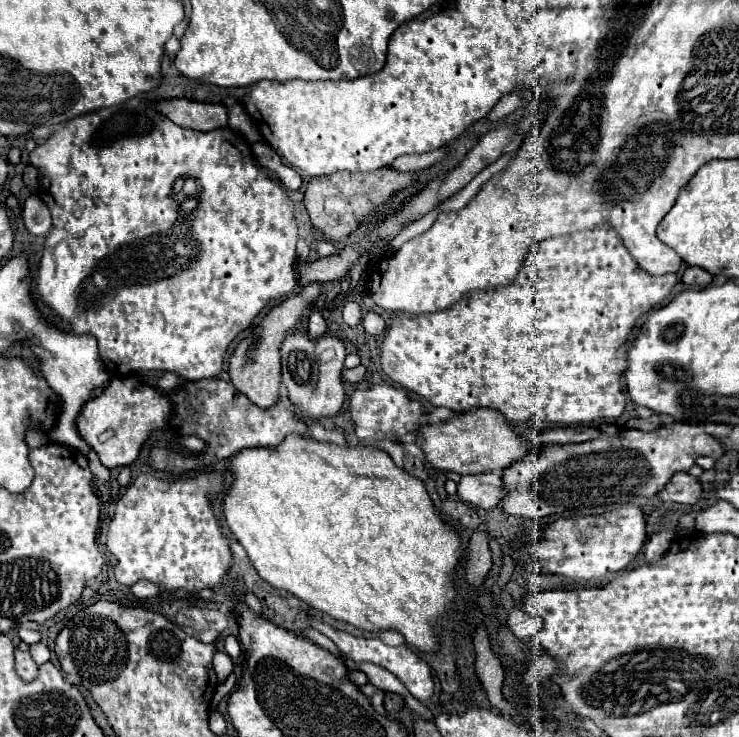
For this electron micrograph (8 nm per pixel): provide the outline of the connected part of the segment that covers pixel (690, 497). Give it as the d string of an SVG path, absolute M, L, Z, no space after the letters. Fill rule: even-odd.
M675 473L667 485L659 491L659 499L675 501L675 503L697 503L701 497L701 485L695 477L687 473Z

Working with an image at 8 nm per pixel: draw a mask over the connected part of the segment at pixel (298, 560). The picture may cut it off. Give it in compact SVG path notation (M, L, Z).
M287 435L277 447L263 447L263 449L243 449L237 455L233 455L227 463L227 471L231 473L231 483L227 485L225 497L223 497L223 515L225 521L231 529L231 533L235 535L235 539L245 547L247 557L251 559L253 567L257 569L259 577L265 579L267 583L271 583L277 589L285 589L289 593L293 593L295 597L303 599L305 603L313 605L315 609L351 623L359 629L367 629L367 631L383 631L383 629L397 629L407 643L411 643L413 647L421 649L421 651L435 651L437 645L437 637L433 631L433 621L439 619L439 615L445 615L451 605L457 599L455 587L453 587L453 571L459 563L459 535L445 525L437 513L435 507L431 503L431 497L425 491L425 485L421 479L409 475L405 469L397 467L393 463L393 459L373 447L373 445L335 445L335 443L325 443L325 441L317 441L313 437L307 439L307 435Z

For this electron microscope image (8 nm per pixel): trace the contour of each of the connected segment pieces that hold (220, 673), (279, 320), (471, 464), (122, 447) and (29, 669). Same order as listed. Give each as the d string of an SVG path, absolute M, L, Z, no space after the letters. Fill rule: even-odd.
M217 651L213 657L213 667L217 673L217 681L223 683L227 679L227 675L233 671L233 659L225 651Z
M311 283L307 287L301 287L295 295L287 297L281 305L277 305L275 309L271 309L265 319L255 325L245 339L239 341L239 345L235 347L231 359L229 359L229 377L231 383L243 393L247 395L255 405L267 409L271 407L277 399L279 399L279 381L281 381L281 355L279 355L279 343L283 343L283 337L291 331L295 331L295 327L299 327L299 323L303 321L303 317L307 317L309 307L317 301L321 293L321 283Z
M471 409L455 413L451 419L441 423L427 423L417 429L417 445L423 451L427 463L441 471L483 473L483 471L503 471L511 463L519 461L521 455L529 453L523 439L515 435L511 425L497 413L487 409Z
M135 377L127 379L111 379L111 383L103 389L101 395L89 399L81 413L77 415L77 431L83 441L99 455L101 463L107 469L115 469L119 465L129 465L137 459L141 445L151 435L153 429L161 429L167 425L171 415L169 399L157 389L141 383ZM105 431L113 431L113 437L99 443L99 435Z
M15 647L15 671L19 673L19 677L23 681L35 679L35 675L37 675L37 665L31 659L31 655L25 653L25 651L21 651L21 649L17 649L17 647Z

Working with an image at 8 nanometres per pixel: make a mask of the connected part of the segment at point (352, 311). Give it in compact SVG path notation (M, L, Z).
M348 302L348 304L345 305L342 312L343 320L350 327L357 326L357 324L359 324L362 319L361 307L358 304L354 303L356 302Z

